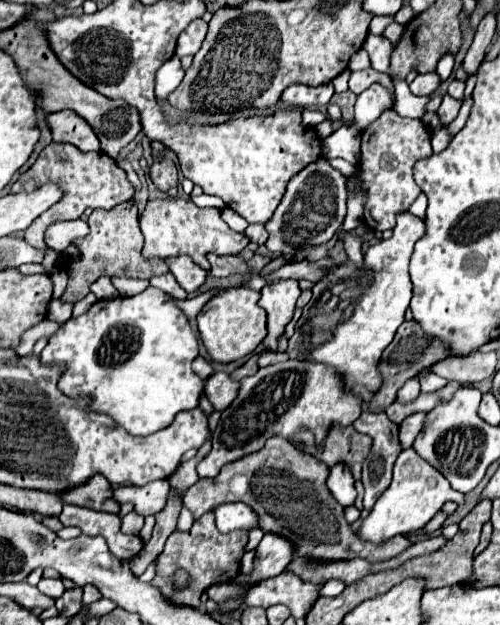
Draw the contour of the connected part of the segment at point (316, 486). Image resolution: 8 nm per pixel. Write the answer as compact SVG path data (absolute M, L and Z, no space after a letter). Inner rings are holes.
M271 437L265 443L265 449L225 465L221 473L213 479L199 479L195 485L191 485L183 495L183 505L197 519L219 505L243 501L257 509L257 515L263 519L265 533L281 533L293 539L299 557L361 557L369 563L381 563L393 559L395 555L403 553L409 545L413 545L403 535L393 537L385 545L365 545L365 541L361 541L345 521L343 507L333 499L333 495L325 487L327 475L329 467L325 463L321 463L313 455L297 453L297 449L283 437ZM235 475L245 475L247 479L247 491L243 495L237 495L231 489L229 481Z

